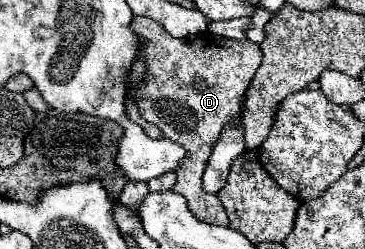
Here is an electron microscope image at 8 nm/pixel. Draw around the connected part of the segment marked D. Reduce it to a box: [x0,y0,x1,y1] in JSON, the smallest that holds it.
[130,16,262,226]

